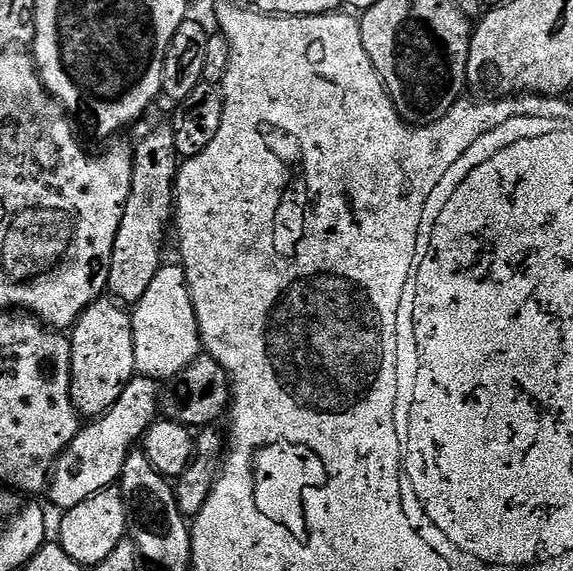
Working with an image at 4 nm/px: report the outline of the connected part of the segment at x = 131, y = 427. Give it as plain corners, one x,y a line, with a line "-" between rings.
134,375
127,387
123,387
123,395
119,395
119,399
102,417
92,418
78,428
75,439
67,443
67,447
53,464
53,472
49,474
47,497
53,500
54,507
58,511
79,507
83,499
91,499
91,495
116,486
120,482
127,455
144,438
150,425
158,417
158,382
149,377

